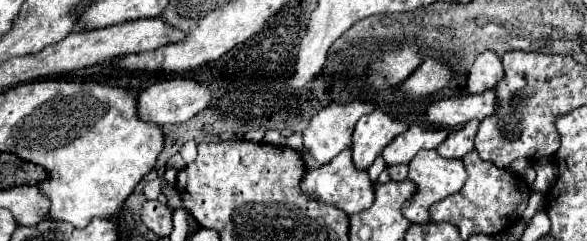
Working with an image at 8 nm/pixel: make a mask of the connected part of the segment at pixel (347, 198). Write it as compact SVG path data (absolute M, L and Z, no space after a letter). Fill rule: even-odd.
M349 149L341 151L327 165L321 165L317 169L307 169L303 179L301 179L301 191L305 195L309 195L313 201L333 205L333 207L345 211L347 215L359 213L359 211L367 209L373 203L373 183L369 181L367 171L353 169L353 161L351 161Z

